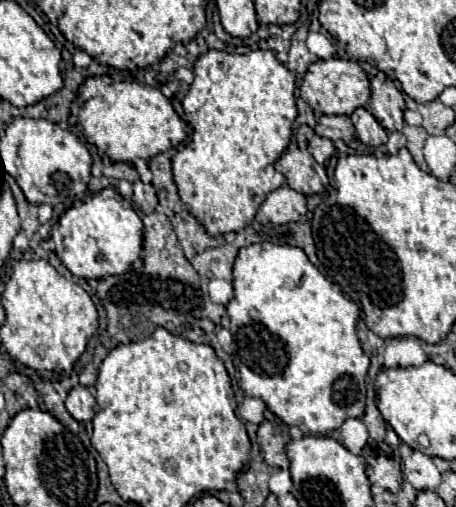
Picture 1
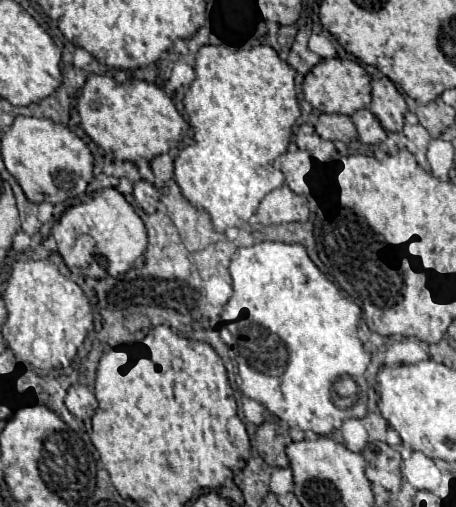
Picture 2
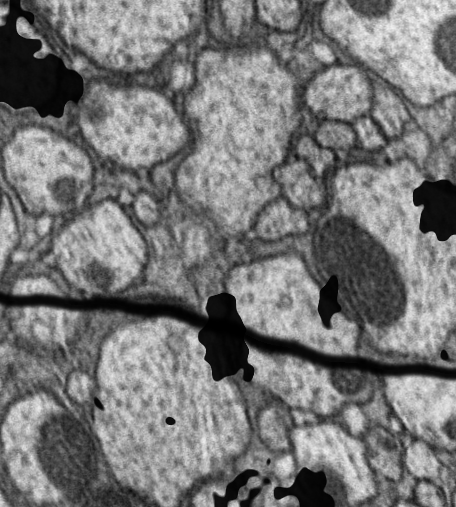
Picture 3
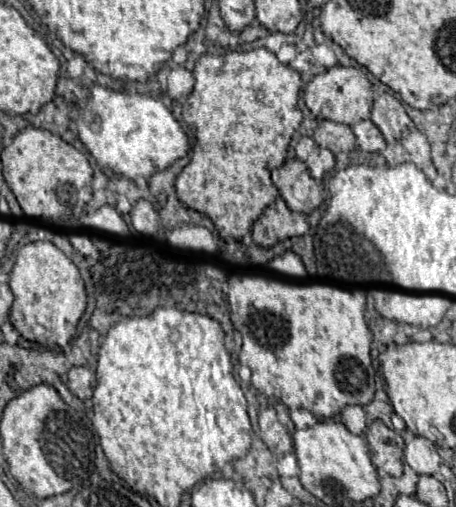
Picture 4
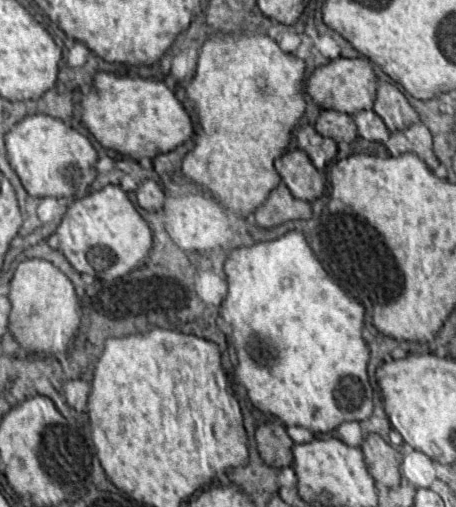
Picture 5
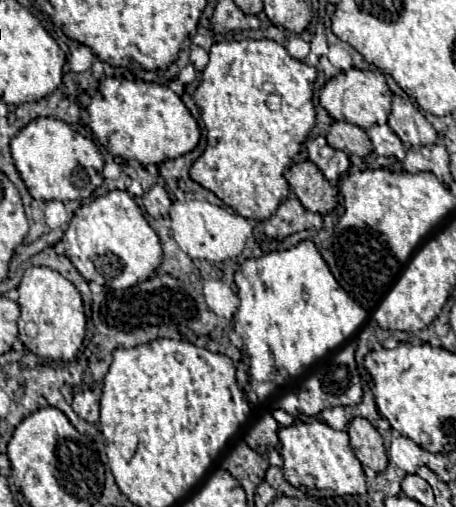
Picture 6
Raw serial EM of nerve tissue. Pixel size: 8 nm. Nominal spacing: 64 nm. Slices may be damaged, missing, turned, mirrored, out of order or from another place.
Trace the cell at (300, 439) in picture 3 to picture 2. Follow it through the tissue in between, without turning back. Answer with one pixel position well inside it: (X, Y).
(330, 480)

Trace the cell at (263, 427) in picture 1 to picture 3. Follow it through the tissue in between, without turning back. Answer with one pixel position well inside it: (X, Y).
(275, 421)

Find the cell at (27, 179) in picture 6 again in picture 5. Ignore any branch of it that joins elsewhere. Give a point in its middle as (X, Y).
(53, 160)

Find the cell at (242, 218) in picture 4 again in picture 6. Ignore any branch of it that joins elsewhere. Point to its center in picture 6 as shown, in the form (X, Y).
(256, 99)

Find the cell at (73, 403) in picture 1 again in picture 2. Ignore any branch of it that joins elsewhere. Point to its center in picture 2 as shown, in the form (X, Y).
(81, 402)

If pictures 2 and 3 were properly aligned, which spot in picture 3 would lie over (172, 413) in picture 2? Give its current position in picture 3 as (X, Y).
(173, 401)

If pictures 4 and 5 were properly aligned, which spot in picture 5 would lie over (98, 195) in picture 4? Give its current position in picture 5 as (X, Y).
(101, 176)

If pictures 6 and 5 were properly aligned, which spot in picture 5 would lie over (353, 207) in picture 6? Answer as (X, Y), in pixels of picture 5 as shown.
(341, 194)

